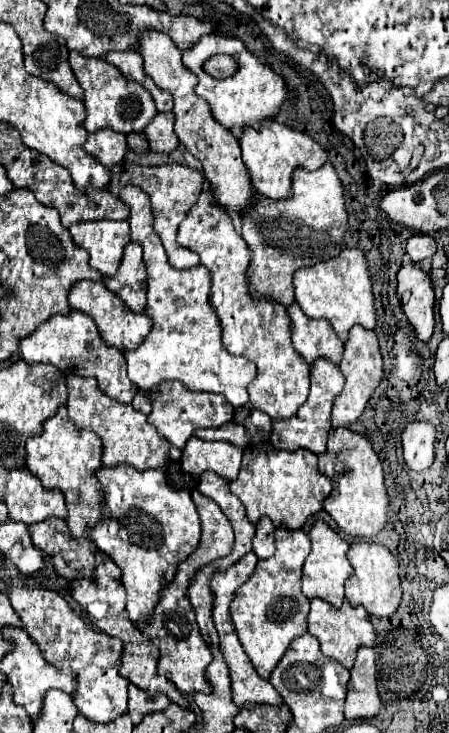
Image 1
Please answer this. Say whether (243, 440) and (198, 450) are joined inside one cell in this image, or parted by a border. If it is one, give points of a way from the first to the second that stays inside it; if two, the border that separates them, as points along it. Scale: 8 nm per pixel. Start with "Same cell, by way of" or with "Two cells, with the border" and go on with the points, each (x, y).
Two cells, with the border (194, 436), (198, 437), (199, 439), (202, 439), (202, 441), (227, 441), (227, 443), (232, 443), (233, 445), (235, 445), (235, 447), (244, 448)

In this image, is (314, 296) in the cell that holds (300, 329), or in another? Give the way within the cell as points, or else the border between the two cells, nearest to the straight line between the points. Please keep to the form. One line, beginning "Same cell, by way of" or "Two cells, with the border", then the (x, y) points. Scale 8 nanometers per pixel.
Two cells, with the border (295, 300), (297, 300), (301, 309), (309, 317), (327, 319), (333, 326), (337, 337), (344, 342)

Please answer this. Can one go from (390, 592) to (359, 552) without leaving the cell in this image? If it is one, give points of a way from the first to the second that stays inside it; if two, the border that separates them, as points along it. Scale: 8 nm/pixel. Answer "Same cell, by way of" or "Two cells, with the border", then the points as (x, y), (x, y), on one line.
Same cell, by way of (371, 572)

